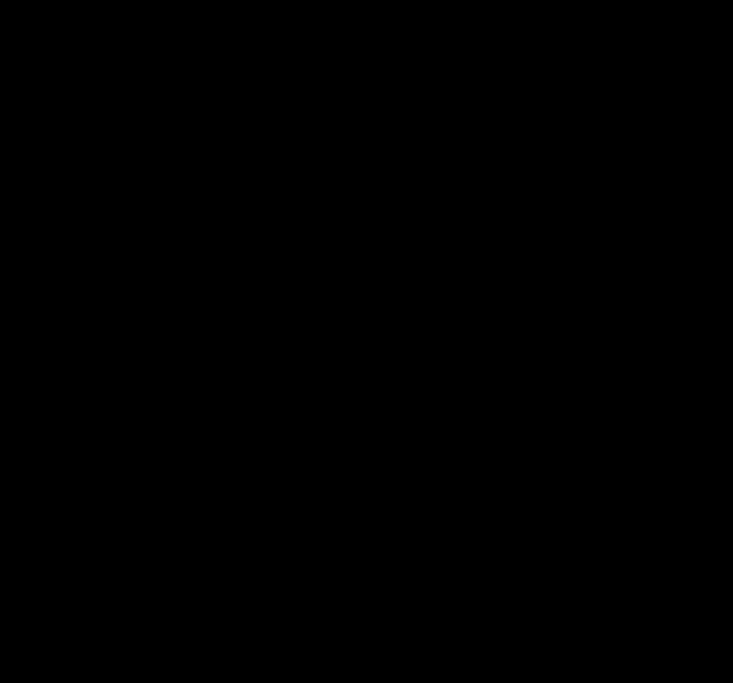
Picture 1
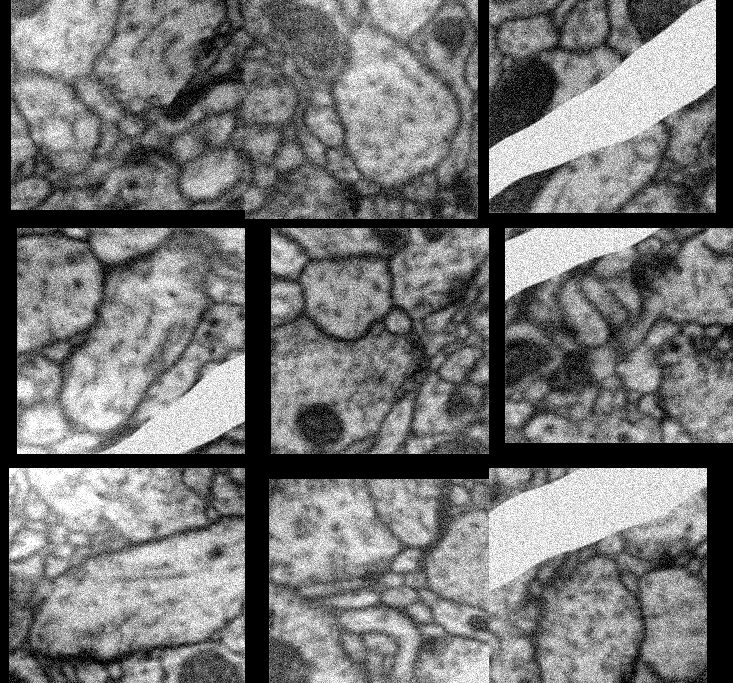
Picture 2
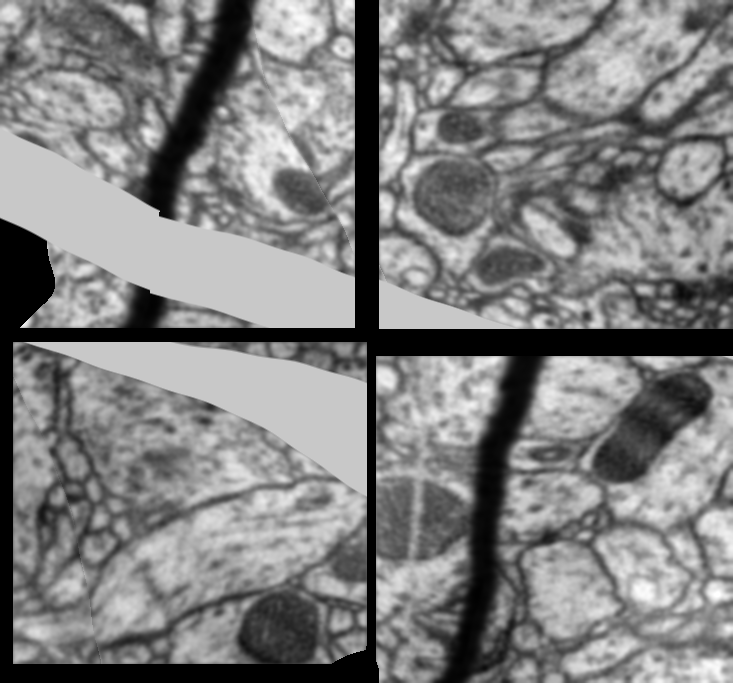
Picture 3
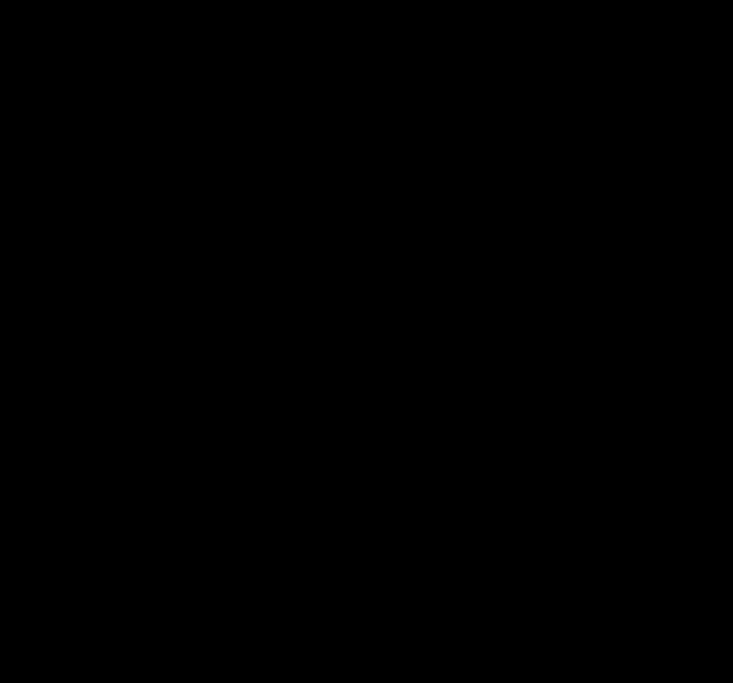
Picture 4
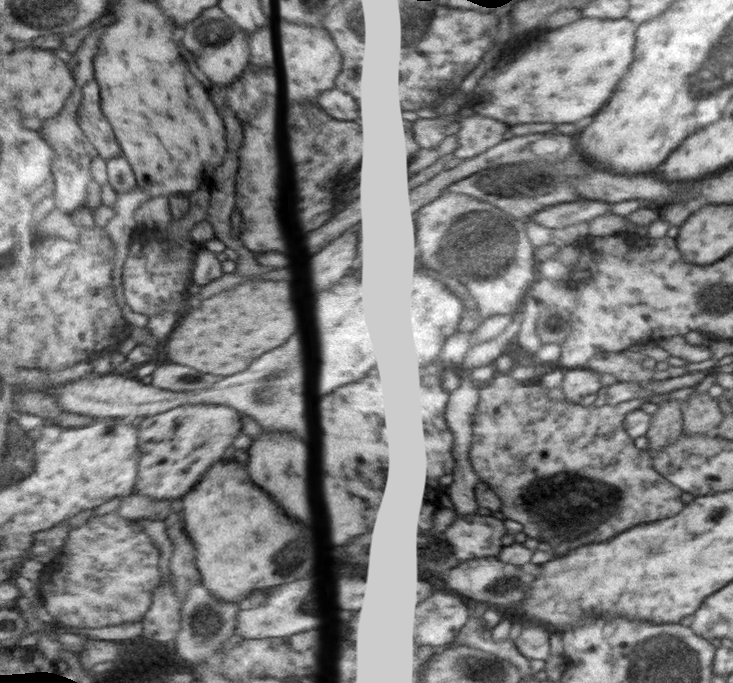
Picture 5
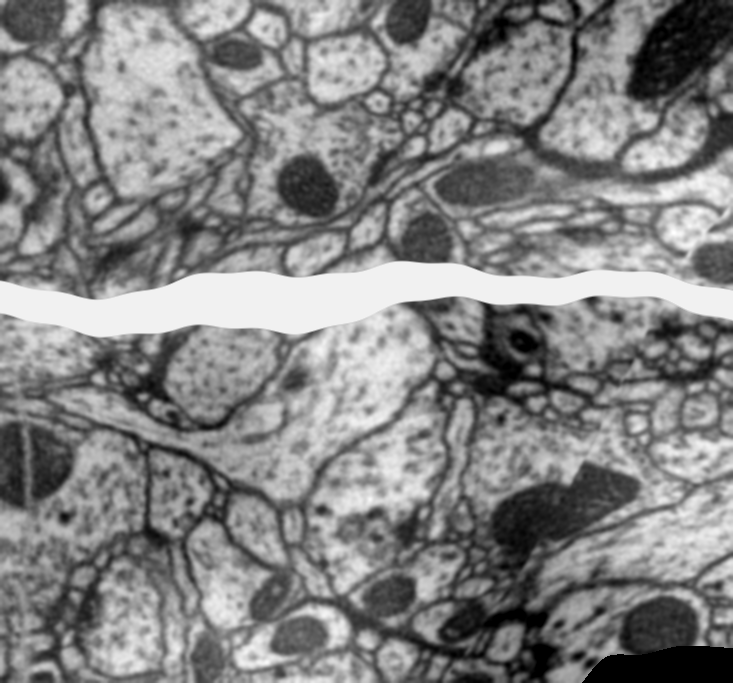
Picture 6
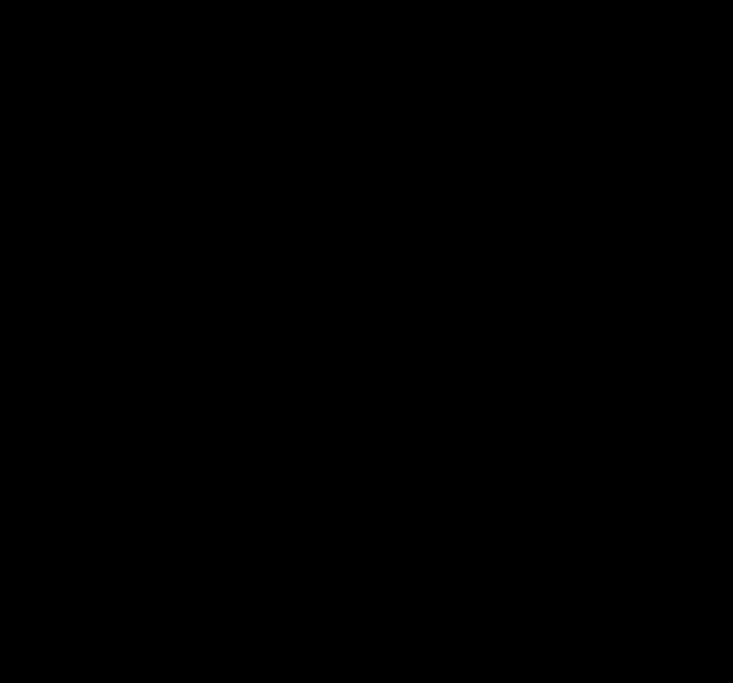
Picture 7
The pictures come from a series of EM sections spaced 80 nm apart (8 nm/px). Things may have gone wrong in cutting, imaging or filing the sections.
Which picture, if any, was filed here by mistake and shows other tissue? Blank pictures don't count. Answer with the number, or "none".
none

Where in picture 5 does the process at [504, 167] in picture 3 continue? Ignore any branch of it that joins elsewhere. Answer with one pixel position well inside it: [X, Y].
[563, 216]

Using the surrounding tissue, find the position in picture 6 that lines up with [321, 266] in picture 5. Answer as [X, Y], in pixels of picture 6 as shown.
[364, 236]

